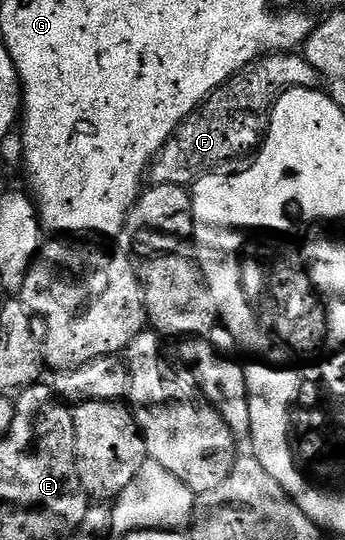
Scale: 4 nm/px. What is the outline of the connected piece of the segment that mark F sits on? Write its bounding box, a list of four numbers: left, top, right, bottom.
[150,53,320,187]

